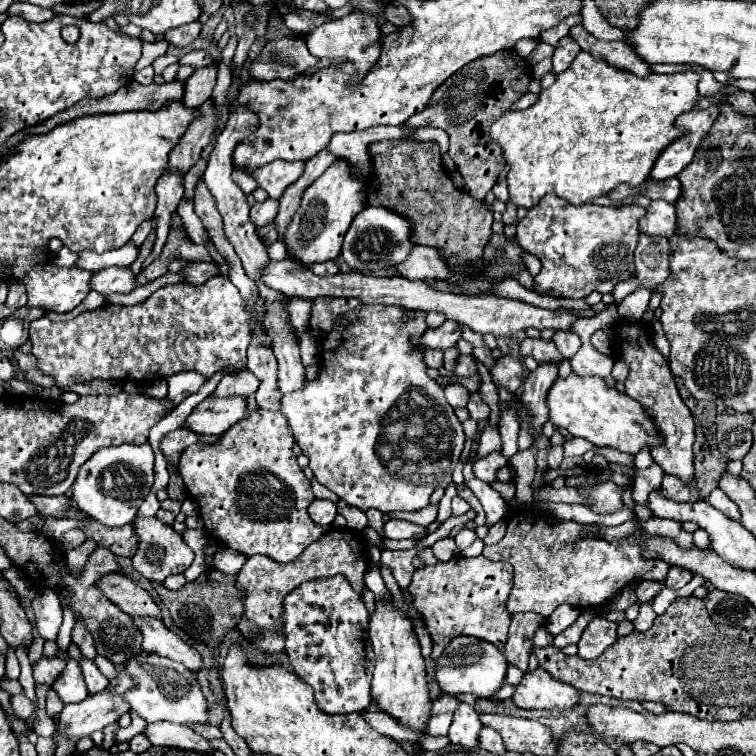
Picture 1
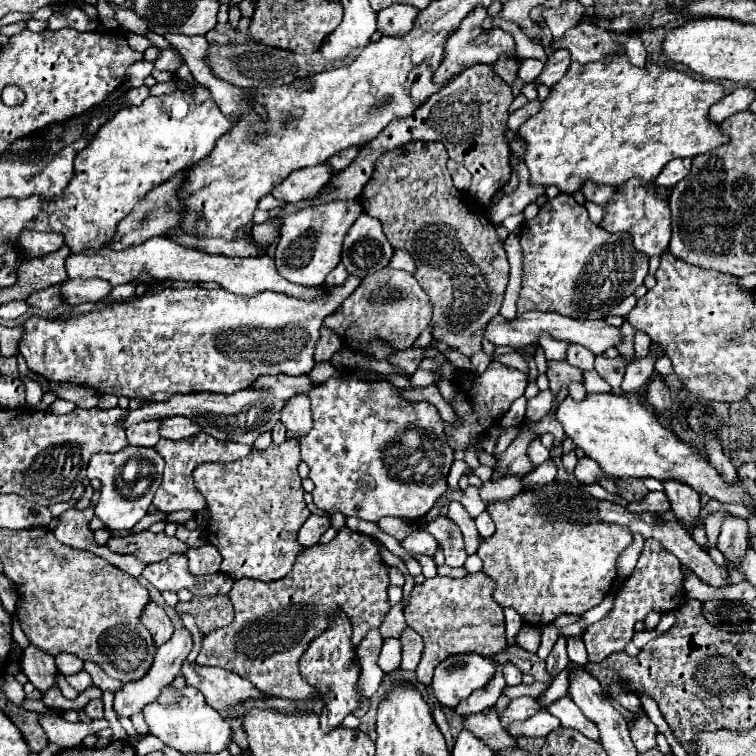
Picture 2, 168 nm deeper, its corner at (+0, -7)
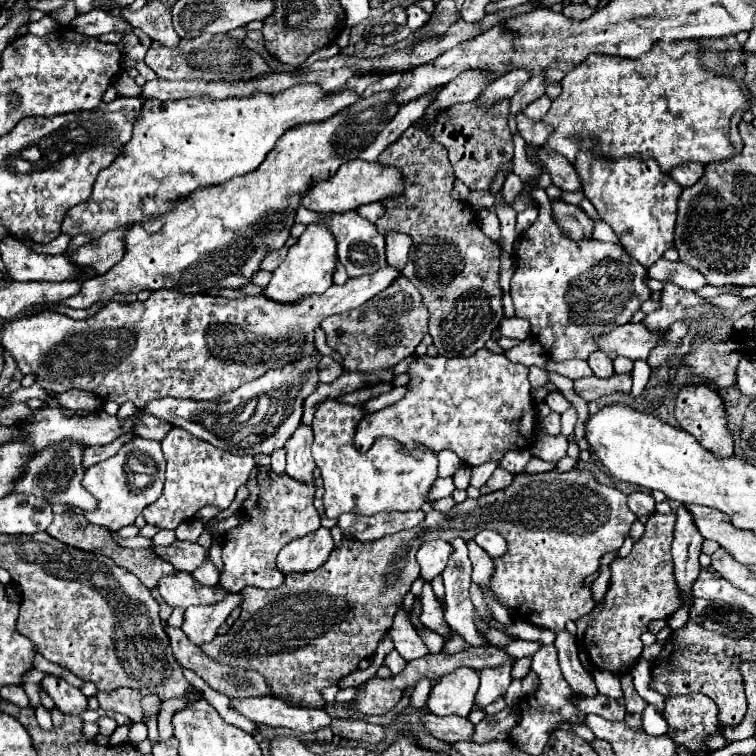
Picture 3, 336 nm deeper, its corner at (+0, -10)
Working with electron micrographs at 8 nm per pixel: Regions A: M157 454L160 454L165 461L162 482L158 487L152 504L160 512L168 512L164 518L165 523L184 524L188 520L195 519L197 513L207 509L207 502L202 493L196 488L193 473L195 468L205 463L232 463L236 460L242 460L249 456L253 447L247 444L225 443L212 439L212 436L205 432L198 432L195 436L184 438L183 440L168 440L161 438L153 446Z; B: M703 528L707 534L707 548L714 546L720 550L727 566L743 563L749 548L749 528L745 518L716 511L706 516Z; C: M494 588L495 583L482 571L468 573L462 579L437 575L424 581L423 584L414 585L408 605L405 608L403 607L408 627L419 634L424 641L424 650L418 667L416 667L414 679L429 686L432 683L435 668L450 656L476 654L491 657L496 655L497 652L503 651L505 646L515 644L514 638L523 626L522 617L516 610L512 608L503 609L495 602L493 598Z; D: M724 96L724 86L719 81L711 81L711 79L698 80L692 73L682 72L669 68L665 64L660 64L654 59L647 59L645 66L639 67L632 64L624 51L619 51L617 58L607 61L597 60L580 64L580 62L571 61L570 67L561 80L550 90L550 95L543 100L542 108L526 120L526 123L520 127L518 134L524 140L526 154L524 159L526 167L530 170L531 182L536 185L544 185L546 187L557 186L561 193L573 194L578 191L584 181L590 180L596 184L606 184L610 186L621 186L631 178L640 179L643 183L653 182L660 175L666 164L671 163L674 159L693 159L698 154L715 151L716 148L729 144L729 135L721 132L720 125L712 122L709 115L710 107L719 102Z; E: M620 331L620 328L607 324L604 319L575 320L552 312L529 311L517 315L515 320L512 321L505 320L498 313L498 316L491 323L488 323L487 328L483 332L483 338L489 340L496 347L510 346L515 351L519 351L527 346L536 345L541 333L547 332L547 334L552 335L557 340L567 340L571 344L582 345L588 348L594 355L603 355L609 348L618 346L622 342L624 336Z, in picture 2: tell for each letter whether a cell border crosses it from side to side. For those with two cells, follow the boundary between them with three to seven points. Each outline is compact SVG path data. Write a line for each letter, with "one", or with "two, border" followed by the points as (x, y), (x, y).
A: two, border (169, 513), (175, 510), (191, 510), (196, 513)
B: two, border (730, 515), (721, 523), (719, 534), (715, 541), (716, 546)
C: two, border (503, 609), (505, 627), (507, 644)
D: one
E: one

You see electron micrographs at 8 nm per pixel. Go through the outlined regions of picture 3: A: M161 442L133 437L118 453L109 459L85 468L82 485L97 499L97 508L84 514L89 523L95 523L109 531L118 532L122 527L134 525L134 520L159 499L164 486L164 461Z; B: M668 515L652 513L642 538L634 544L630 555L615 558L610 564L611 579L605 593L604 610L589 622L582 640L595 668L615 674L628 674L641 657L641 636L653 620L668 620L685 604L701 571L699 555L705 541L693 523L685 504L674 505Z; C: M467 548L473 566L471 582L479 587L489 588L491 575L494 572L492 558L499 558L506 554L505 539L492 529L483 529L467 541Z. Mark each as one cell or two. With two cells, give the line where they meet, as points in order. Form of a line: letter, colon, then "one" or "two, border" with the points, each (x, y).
A: one
B: two, border (674, 511), (675, 521), (670, 551), (672, 570), (678, 587), (680, 604)
C: two, border (474, 538), (473, 540), (491, 558)

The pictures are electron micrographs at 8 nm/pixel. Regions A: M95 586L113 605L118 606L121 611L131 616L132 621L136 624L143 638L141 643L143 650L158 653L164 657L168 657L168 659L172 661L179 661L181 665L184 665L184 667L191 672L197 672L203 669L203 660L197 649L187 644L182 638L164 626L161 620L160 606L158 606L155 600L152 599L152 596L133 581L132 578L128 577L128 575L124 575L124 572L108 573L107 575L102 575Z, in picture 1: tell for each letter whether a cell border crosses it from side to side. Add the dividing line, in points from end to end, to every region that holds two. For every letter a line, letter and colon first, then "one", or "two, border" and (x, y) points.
A: two, border (131, 616), (154, 616), (160, 619)

